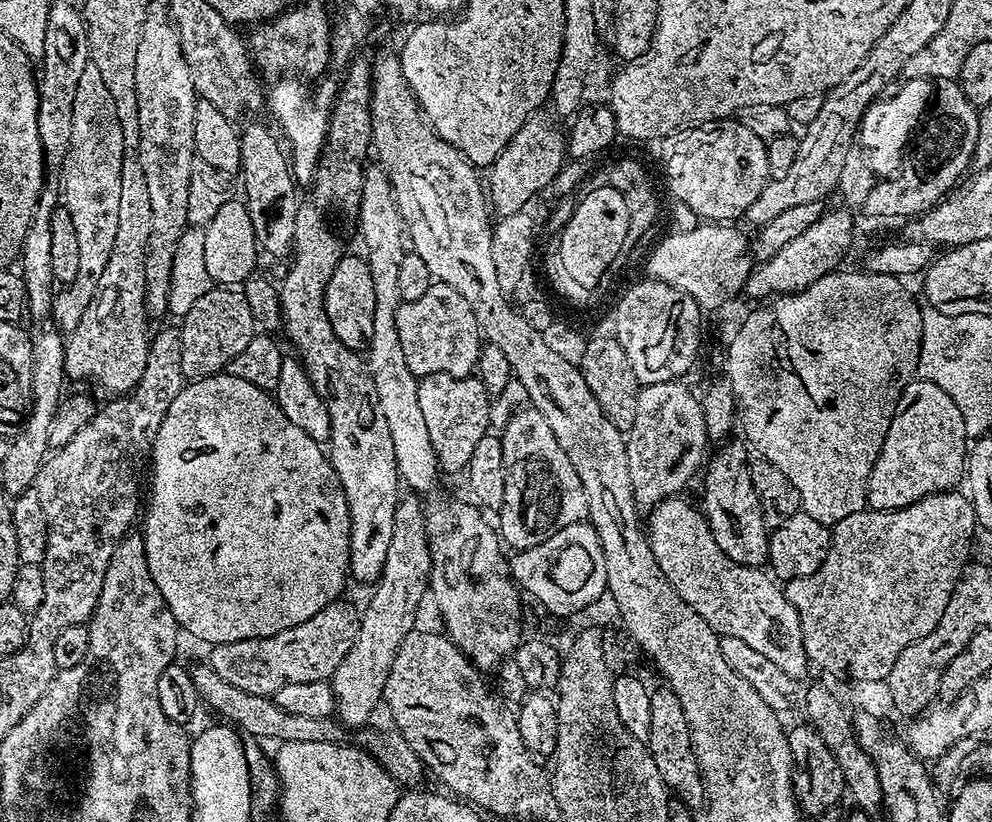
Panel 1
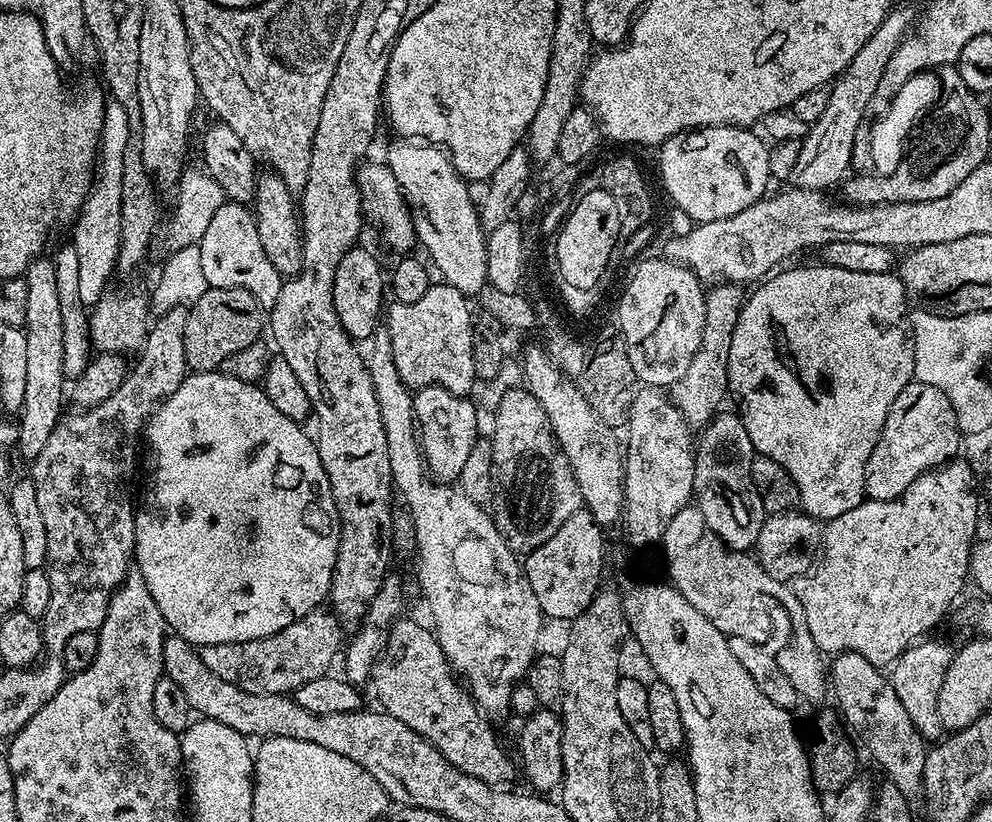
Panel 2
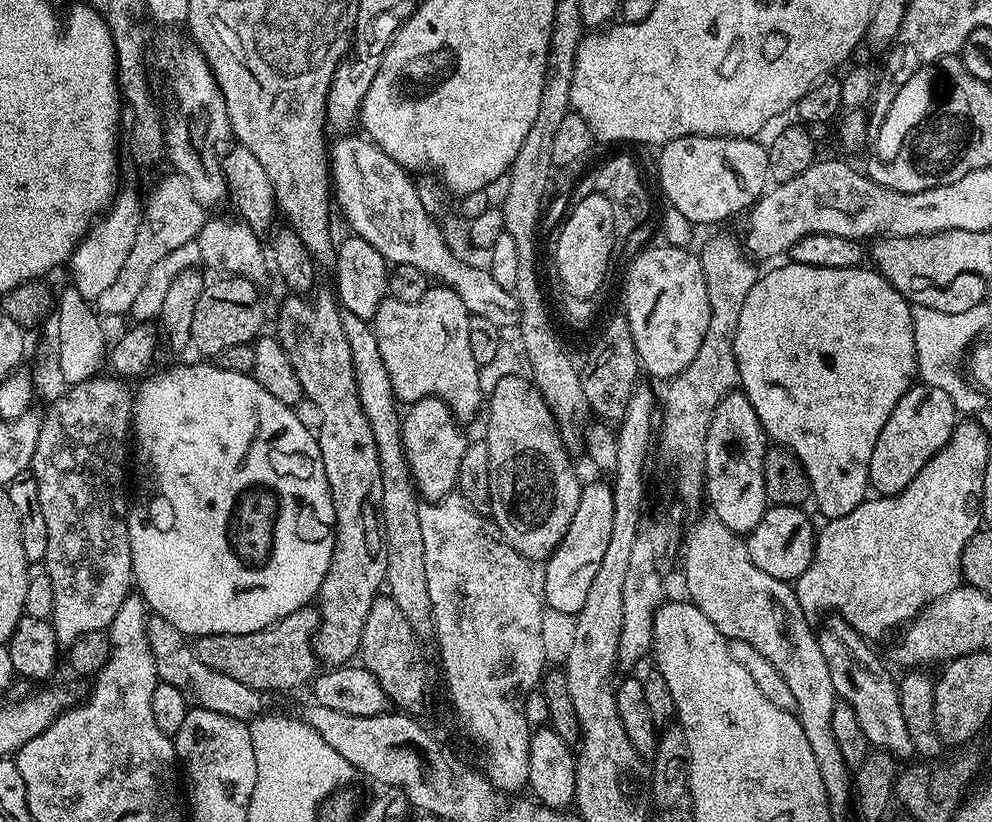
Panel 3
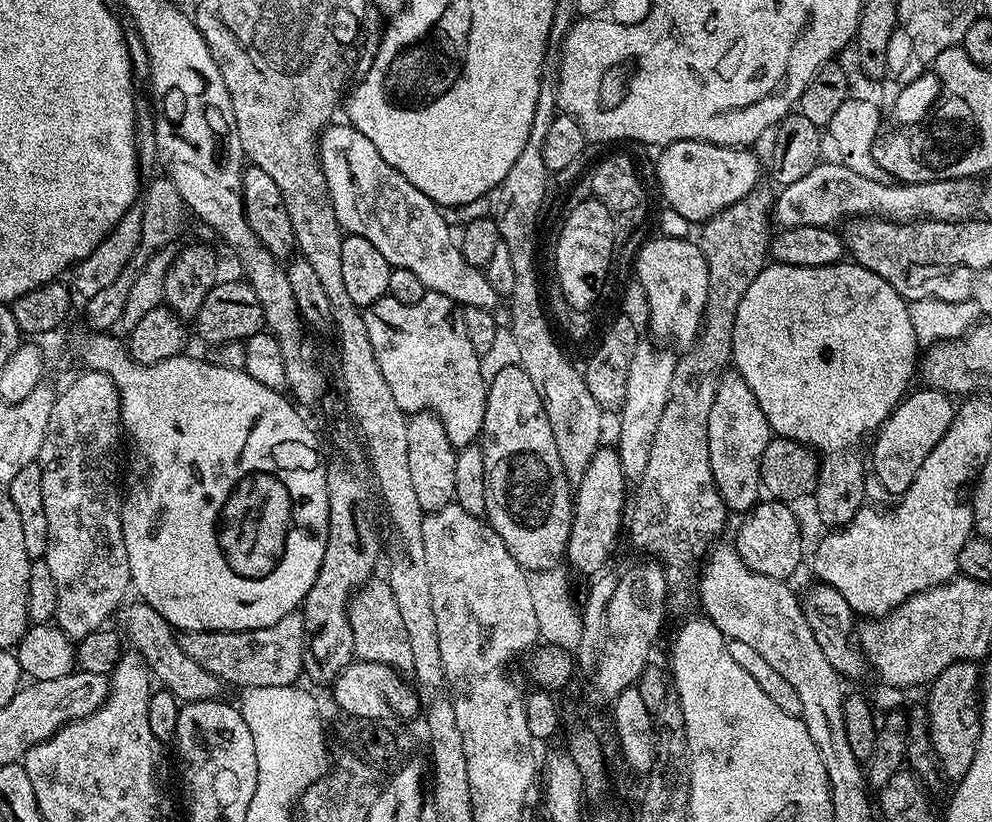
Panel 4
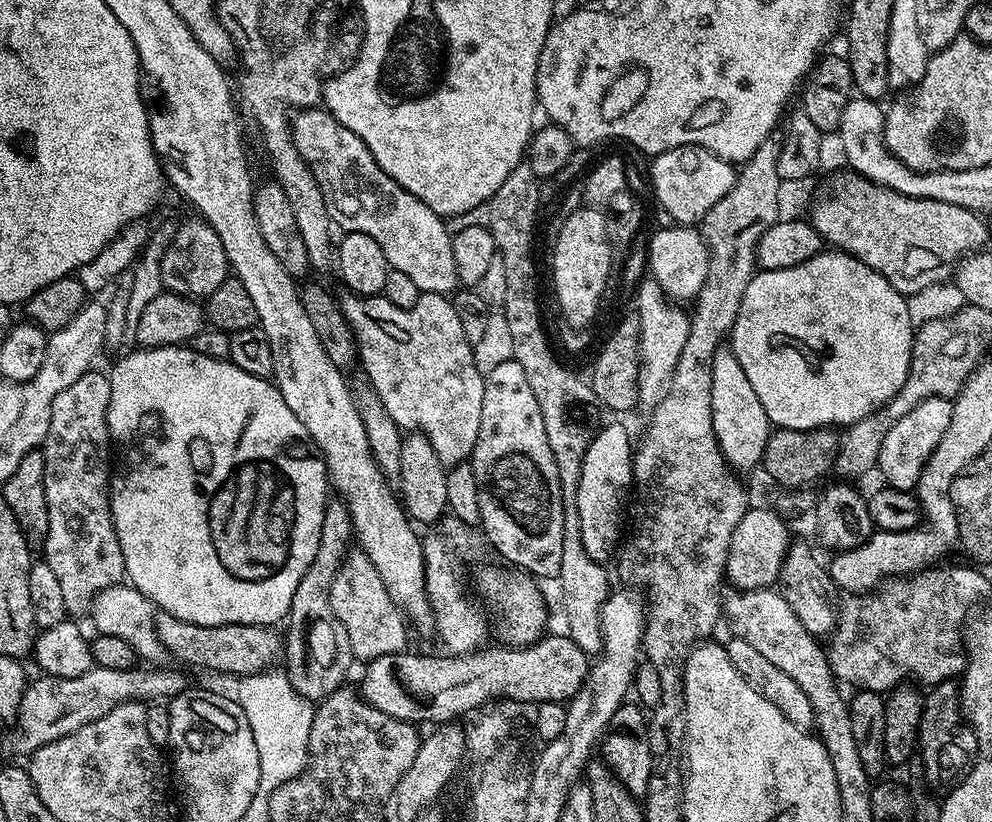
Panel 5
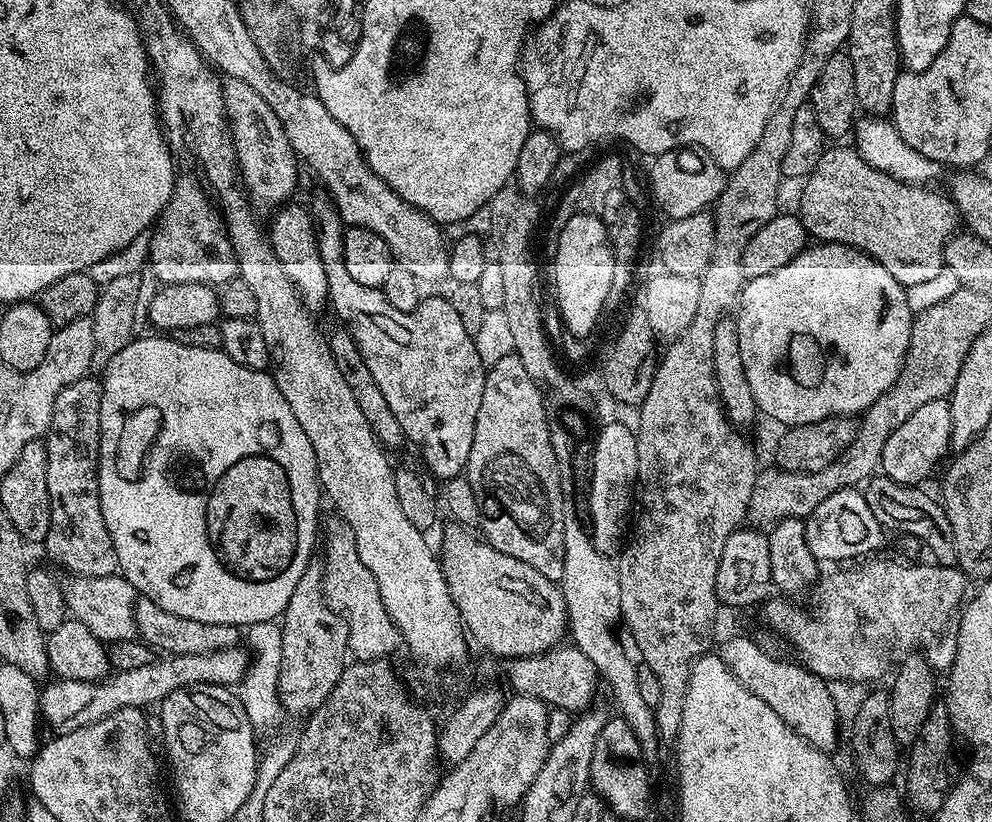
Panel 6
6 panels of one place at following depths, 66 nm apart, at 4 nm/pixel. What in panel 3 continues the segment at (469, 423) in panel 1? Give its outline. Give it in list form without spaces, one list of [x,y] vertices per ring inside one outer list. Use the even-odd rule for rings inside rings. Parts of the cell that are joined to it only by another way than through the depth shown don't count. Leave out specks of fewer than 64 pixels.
[[[433,396],[411,401],[407,405],[408,413],[404,412],[401,422],[401,442],[404,444],[404,460],[408,473],[424,502],[441,500],[453,495],[458,478],[458,466],[462,466],[462,454],[466,454],[469,437],[464,437],[461,425],[451,410]]]

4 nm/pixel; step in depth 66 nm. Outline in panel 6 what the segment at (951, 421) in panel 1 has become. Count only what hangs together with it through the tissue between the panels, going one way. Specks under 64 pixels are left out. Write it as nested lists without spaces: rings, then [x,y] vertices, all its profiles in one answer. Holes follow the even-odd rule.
[[[948,400],[926,402],[926,406],[918,406],[918,410],[914,410],[914,414],[910,414],[910,418],[906,418],[906,422],[902,422],[902,426],[898,426],[890,438],[886,438],[879,471],[894,482],[920,486],[951,448],[952,423]]]

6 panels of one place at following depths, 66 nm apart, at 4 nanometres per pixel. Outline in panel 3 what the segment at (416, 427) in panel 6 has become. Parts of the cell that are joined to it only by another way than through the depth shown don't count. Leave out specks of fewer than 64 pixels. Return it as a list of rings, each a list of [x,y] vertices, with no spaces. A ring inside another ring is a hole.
[[[429,286],[418,302],[385,298],[380,303],[370,325],[376,333],[378,350],[397,401],[411,402],[433,396],[446,402],[460,422],[471,421],[479,408],[481,411],[480,368],[470,352],[469,317],[458,294],[443,286]]]

